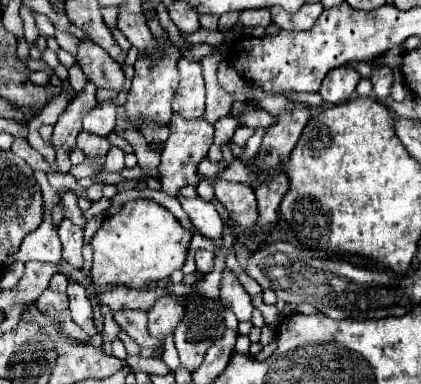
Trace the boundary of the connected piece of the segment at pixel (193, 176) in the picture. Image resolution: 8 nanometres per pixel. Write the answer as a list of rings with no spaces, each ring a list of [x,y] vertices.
[[[174,113],[172,121],[170,121],[170,137],[162,143],[162,163],[158,165],[158,177],[160,177],[160,183],[162,183],[162,191],[166,191],[168,195],[174,197],[174,193],[184,187],[184,185],[196,185],[199,184],[200,177],[196,173],[196,165],[198,161],[202,161],[210,149],[210,143],[212,143],[212,137],[214,137],[214,127],[198,117],[198,119],[184,119],[182,115]]]

